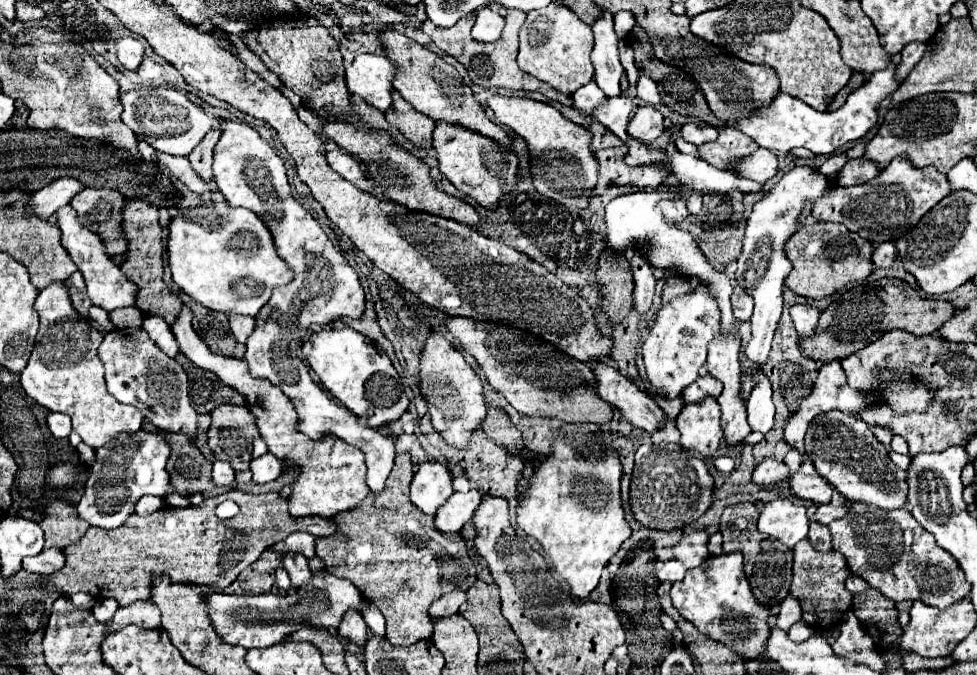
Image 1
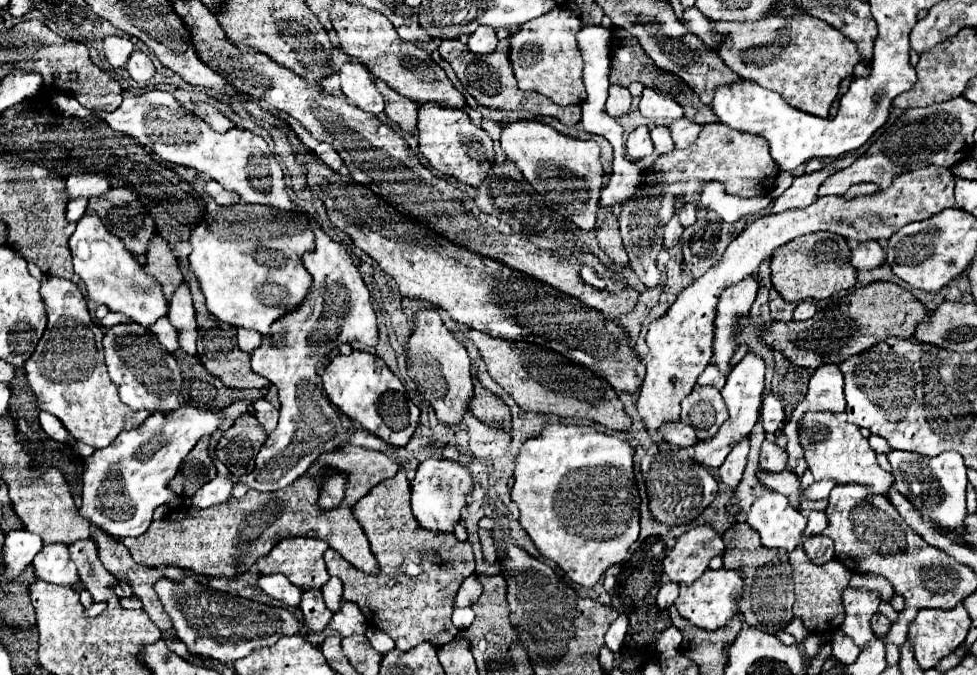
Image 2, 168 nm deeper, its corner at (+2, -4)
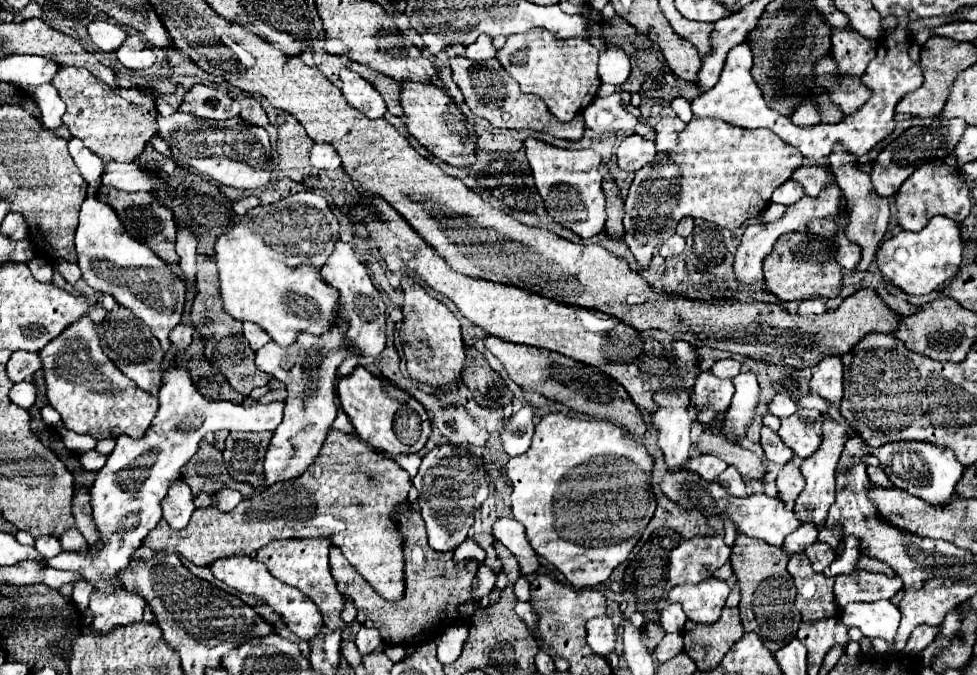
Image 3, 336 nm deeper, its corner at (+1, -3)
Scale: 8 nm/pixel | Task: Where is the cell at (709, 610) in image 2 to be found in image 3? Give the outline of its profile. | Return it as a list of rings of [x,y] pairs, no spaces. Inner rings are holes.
[[[706,578],[698,584],[674,586],[668,592],[668,602],[678,602],[692,622],[714,624],[726,604],[730,586],[726,580]]]

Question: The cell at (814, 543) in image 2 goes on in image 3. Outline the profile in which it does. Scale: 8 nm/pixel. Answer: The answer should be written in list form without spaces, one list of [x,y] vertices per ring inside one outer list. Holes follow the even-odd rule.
[[[816,542],[816,544],[808,546],[804,554],[810,558],[814,572],[822,572],[836,558],[836,554],[832,554],[830,544],[826,544],[826,542]]]

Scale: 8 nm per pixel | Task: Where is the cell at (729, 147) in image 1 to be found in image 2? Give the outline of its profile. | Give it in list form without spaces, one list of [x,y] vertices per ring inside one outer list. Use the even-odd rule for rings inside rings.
[[[721,123],[703,125],[699,137],[691,147],[673,149],[659,155],[659,159],[649,169],[653,173],[659,173],[659,177],[643,181],[639,193],[635,193],[635,197],[623,205],[623,211],[619,215],[621,237],[629,255],[629,265],[647,287],[657,287],[659,283],[655,259],[663,245],[663,229],[679,211],[679,205],[675,203],[677,199],[683,199],[683,203],[695,203],[697,209],[705,209],[699,201],[699,193],[707,181],[719,181],[727,193],[739,197],[769,195],[775,187],[775,177],[779,175],[779,167],[775,165],[775,159],[771,157],[767,141],[763,141],[763,137],[739,133]]]

